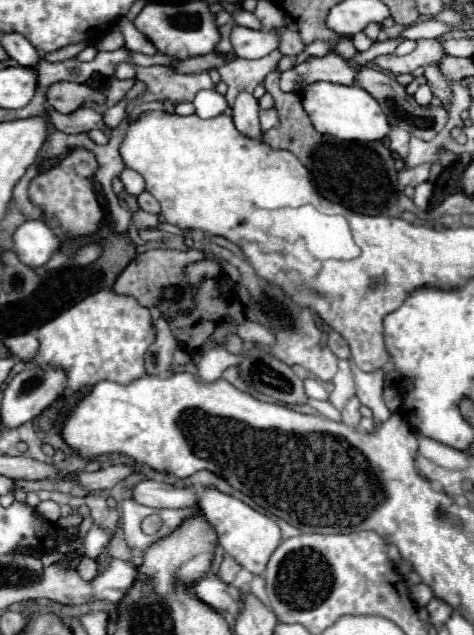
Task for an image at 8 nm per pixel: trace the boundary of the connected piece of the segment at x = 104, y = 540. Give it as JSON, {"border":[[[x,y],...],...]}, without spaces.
{"border":[[[92,526],[90,532],[88,532],[86,538],[84,538],[84,548],[86,548],[84,556],[98,560],[108,542],[110,542],[110,536],[108,536],[100,526]]]}

